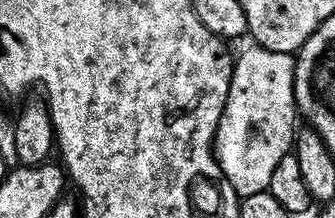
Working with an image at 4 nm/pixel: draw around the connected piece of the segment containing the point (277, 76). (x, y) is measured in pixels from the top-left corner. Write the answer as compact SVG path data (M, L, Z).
M259 45L251 46L235 56L230 89L214 144L214 154L226 181L230 181L241 197L268 189L278 161L293 150L298 130L294 97L295 58Z

